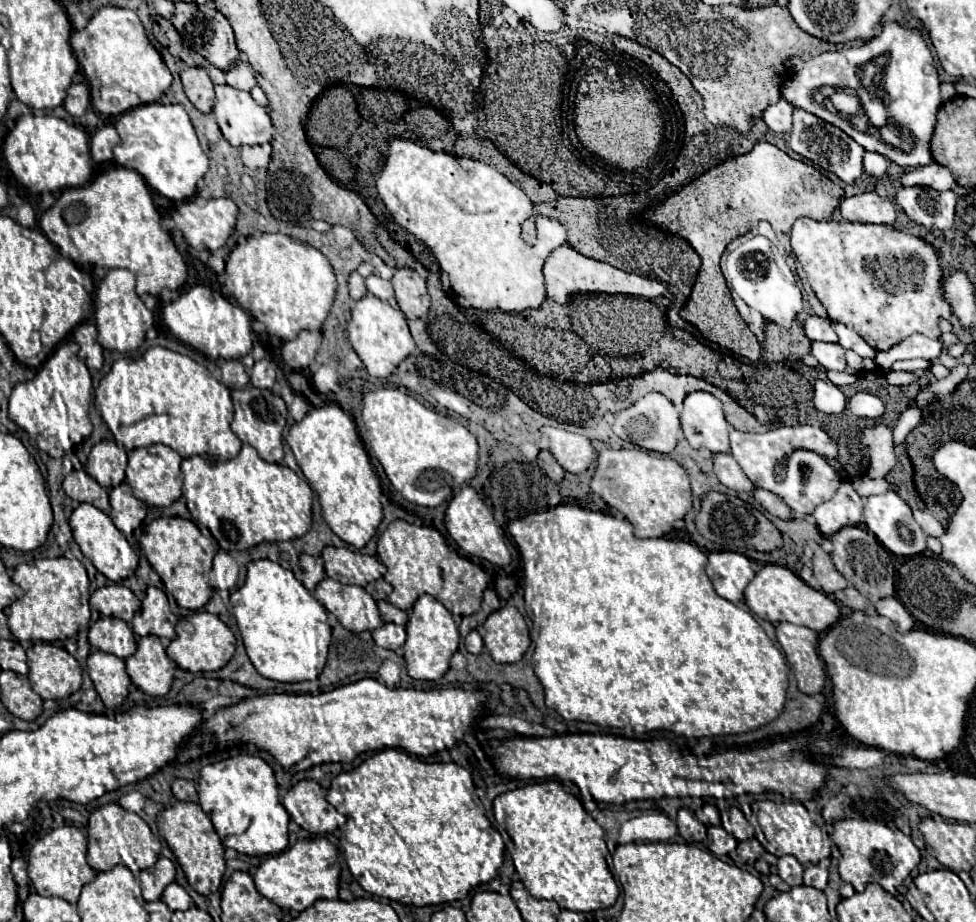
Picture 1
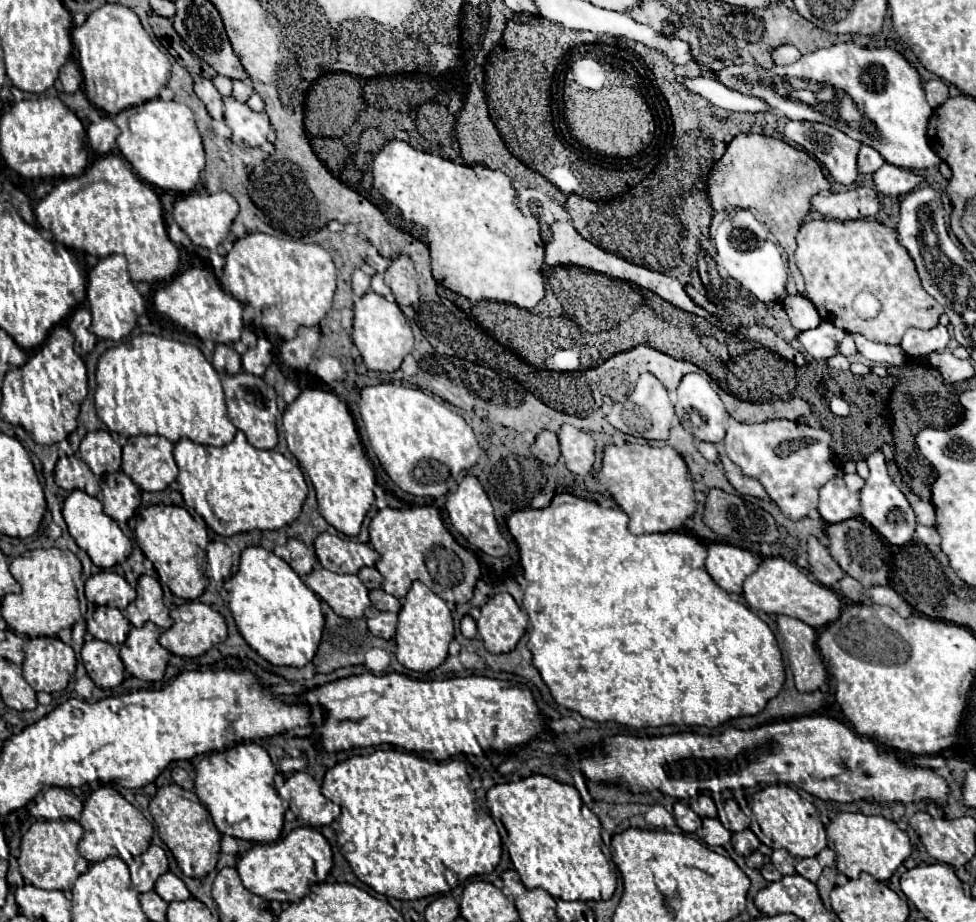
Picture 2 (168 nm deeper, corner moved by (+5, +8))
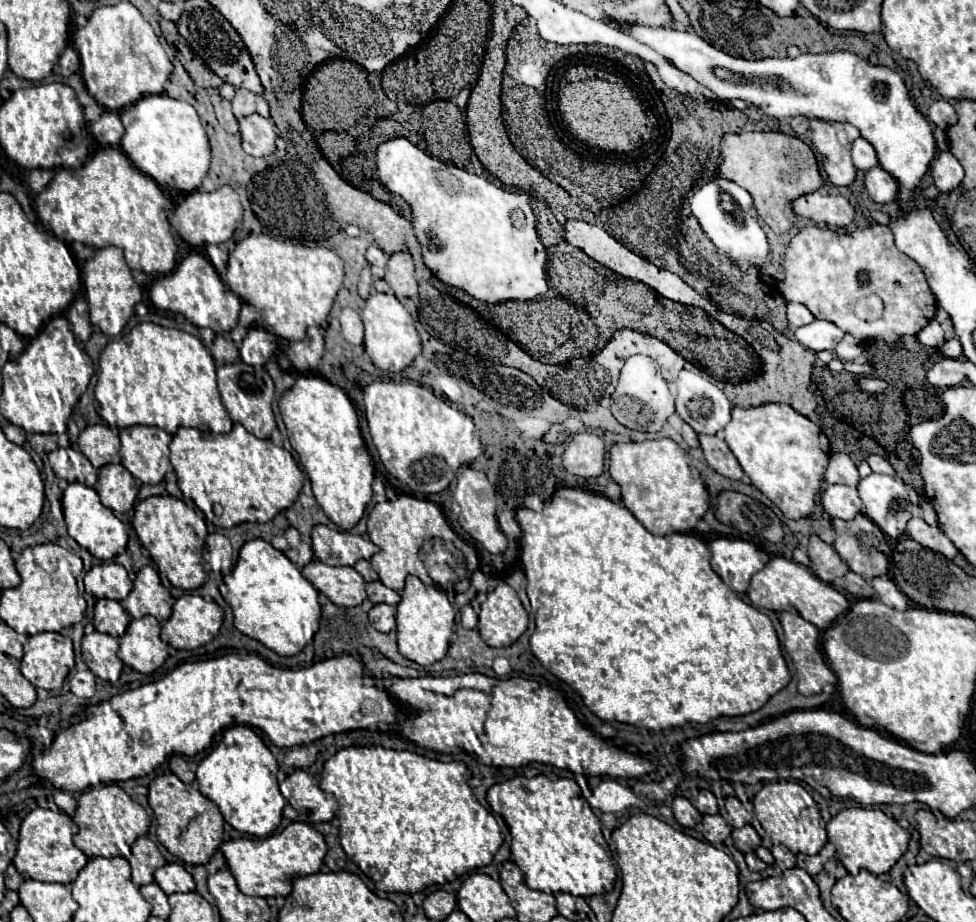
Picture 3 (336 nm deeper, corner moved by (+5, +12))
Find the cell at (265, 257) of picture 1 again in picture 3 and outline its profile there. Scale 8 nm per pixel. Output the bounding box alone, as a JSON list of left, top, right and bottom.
[224,235,344,341]

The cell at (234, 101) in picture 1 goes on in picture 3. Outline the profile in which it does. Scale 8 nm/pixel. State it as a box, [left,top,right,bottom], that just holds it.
[238,113,276,157]

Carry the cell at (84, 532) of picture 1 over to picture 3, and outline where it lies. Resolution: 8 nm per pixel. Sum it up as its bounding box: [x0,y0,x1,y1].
[62,483,128,559]

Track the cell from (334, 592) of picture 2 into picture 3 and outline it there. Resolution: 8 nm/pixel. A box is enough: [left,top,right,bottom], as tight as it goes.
[302,559,366,607]

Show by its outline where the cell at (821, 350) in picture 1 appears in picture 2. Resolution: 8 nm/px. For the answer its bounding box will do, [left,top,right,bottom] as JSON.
[798,323,844,361]

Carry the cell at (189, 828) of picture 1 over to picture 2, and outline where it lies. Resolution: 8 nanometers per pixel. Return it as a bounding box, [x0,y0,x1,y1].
[150,783,222,879]

